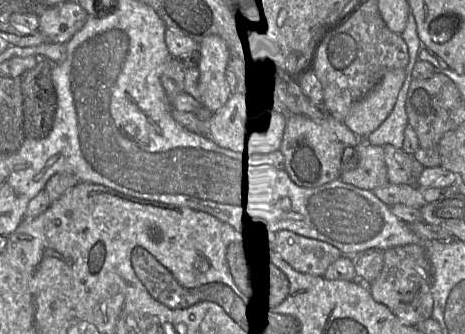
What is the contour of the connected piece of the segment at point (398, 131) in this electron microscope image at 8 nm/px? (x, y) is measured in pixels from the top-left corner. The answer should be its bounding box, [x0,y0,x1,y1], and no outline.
[362,75,412,148]

